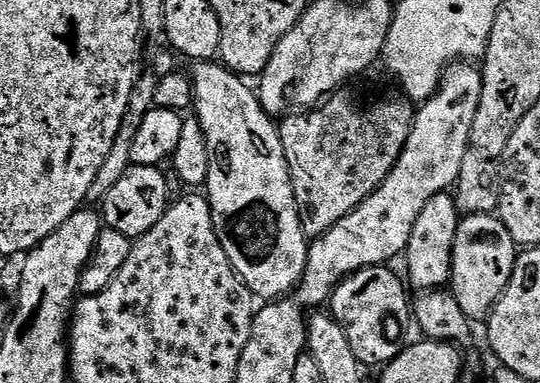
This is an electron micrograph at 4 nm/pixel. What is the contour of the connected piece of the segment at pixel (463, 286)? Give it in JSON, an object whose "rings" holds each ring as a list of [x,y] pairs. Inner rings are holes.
{"rings":[[[473,213],[463,216],[458,223],[453,247],[453,275],[450,291],[461,310],[471,321],[485,320],[510,285],[517,272],[519,248],[507,227],[495,214]]]}

